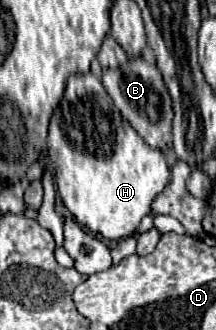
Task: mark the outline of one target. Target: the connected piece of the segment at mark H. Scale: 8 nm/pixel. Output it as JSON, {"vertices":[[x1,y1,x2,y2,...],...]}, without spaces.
{"vertices":[[93,73,67,79,65,95,49,123,47,155,63,205,79,225,111,241,137,233,155,197,171,181,165,155,143,143]]}

